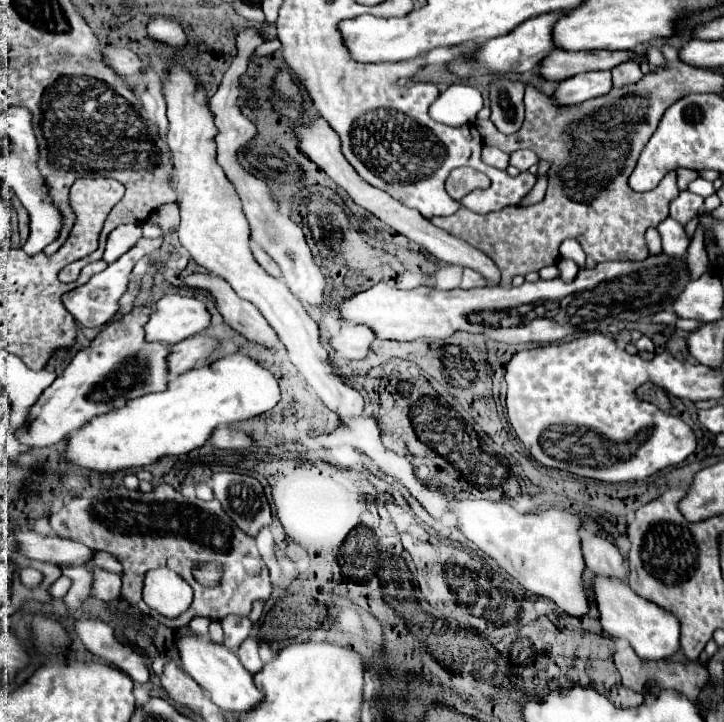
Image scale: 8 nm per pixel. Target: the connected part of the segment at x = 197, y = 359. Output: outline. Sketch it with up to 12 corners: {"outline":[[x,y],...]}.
{"outline":[[209,335],[171,345],[169,377],[199,367],[217,347]]}

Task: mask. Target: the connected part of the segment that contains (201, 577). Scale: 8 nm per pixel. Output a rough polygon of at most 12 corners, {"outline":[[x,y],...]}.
{"outline":[[215,563],[195,571],[197,581],[215,585],[221,569]]}

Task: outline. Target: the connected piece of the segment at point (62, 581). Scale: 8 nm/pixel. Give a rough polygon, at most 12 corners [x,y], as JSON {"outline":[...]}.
{"outline":[[59,577],[51,585],[51,595],[55,599],[65,597],[71,579]]}

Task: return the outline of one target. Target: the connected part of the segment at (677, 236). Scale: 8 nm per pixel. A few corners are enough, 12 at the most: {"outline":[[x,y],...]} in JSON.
{"outline":[[667,217],[659,223],[661,247],[669,257],[687,253],[683,225]]}

